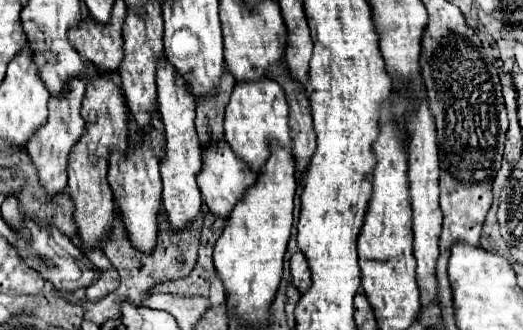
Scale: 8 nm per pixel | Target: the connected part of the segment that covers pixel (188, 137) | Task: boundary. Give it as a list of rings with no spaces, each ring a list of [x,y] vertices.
[[[167,57],[157,63],[157,109],[161,113],[161,121],[165,125],[165,157],[161,159],[161,179],[163,179],[163,207],[169,215],[169,221],[175,231],[183,229],[189,221],[193,221],[203,205],[199,187],[197,187],[197,173],[201,171],[201,147],[199,137],[195,131],[195,99],[183,91],[183,79],[175,75]]]

